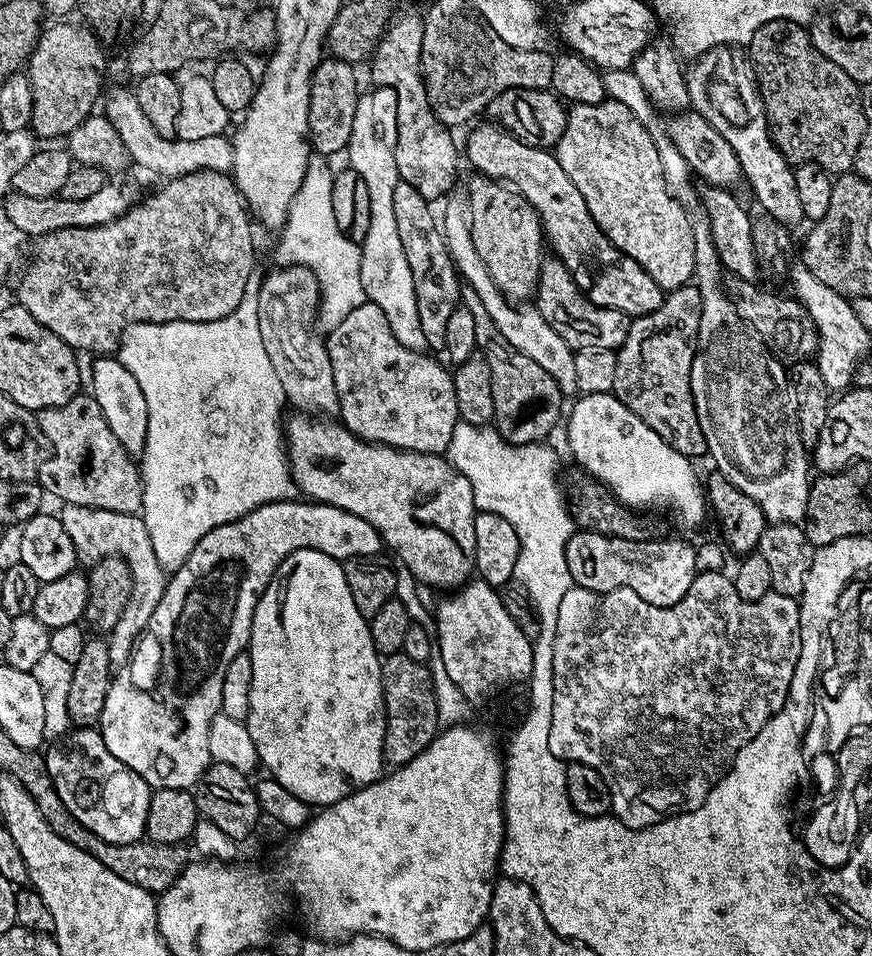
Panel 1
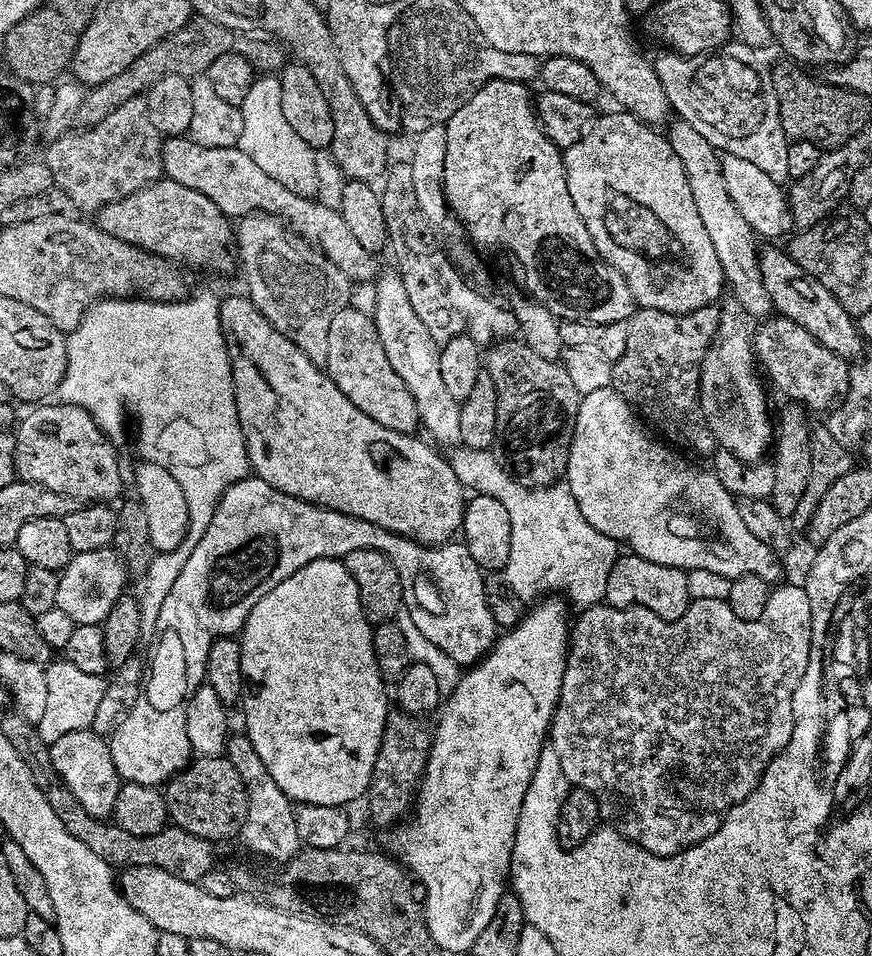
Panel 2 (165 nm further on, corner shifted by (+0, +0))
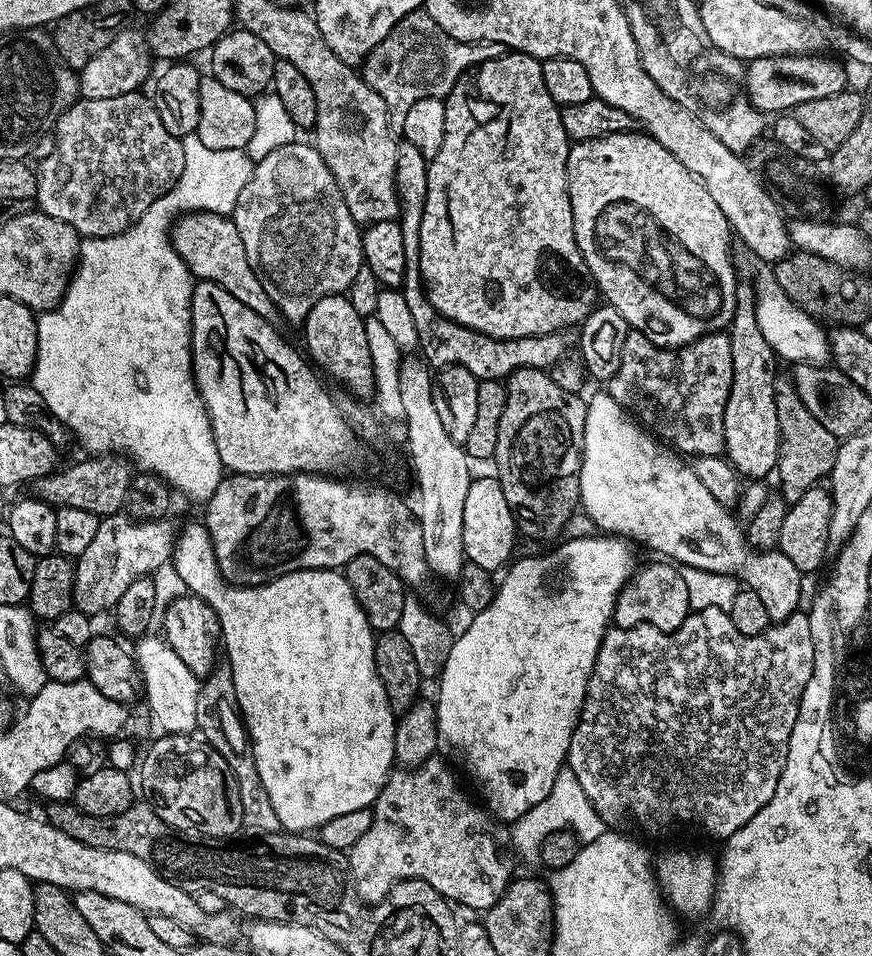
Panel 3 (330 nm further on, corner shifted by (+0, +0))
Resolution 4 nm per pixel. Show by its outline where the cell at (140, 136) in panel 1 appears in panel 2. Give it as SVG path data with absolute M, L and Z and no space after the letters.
M169 136L163 141L162 155L164 158L163 175L174 182L182 182L182 186L190 186L190 190L198 190L198 194L206 194L218 210L222 210L229 218L243 218L253 214L263 214L283 222L293 233L298 234L299 239L305 244L311 245L317 252L322 253L338 270L345 272L349 280L353 282L372 282L378 275L376 268L377 257L354 239L354 234L346 226L346 218L335 207L327 208L324 204L315 204L312 200L306 200L303 195L294 189L287 189L280 181L276 181L267 173L264 166L258 165L250 155L246 154L239 146L234 148L207 148L198 146L184 136Z

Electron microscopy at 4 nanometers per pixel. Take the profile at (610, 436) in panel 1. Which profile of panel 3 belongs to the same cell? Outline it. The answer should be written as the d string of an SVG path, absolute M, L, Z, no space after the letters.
M600 390L600 392L594 393L592 397L589 395L586 403L588 409L586 410L586 430L584 431L582 466L580 467L579 507L582 509L582 512L593 521L595 527L599 529L601 533L618 536L629 542L635 542L635 540L637 540L638 543L645 544L650 551L657 552L657 554L660 555L657 557L667 558L677 565L686 568L710 570L718 574L736 577L741 585L747 586L754 594L758 594L758 598L762 598L762 606L766 606L766 614L768 615L769 621L779 622L797 615L799 608L796 607L800 604L800 580L802 580L802 574L798 570L798 566L794 566L794 562L790 562L790 558L786 558L786 554L782 554L779 550L755 552L749 548L741 525L739 528L739 526L736 525L735 518L728 513L731 511L729 511L725 505L716 501L714 494L710 494L710 490L706 490L706 486L702 486L702 481L699 480L698 474L694 474L691 463L689 463L687 459L681 458L675 451L669 450L653 433L641 427L621 404L614 402L614 398L607 390Z

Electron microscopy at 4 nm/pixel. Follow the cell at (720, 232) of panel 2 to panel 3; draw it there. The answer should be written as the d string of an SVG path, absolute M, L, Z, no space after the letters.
M760 266L754 279L756 289L756 309L758 310L758 330L762 330L762 338L770 342L773 352L781 361L792 360L793 365L829 363L832 354L829 333L825 325L817 321L815 316L803 312L787 294L778 286L775 271L768 266Z

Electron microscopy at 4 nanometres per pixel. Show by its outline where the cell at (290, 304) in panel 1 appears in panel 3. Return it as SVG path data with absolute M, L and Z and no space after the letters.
M293 142L265 151L260 156L262 157L261 160L257 159L255 161L252 175L249 176L246 186L242 186L242 194L238 194L238 202L232 213L230 213L230 219L234 222L234 226L238 226L238 235L242 237L242 246L246 246L246 258L254 270L254 274L258 274L258 282L262 282L262 290L266 294L270 294L270 302L274 302L277 313L281 317L285 316L286 319L296 320L296 322L303 322L306 314L310 314L314 302L318 302L327 296L338 296L347 293L349 291L347 288L355 282L360 268L362 272L365 267L364 251L360 241L362 235L361 225L356 224L350 210L346 210L342 190L338 190L338 182L334 182L334 174L330 174L330 166L326 166L322 154L318 154L318 150L311 143L300 143Z

